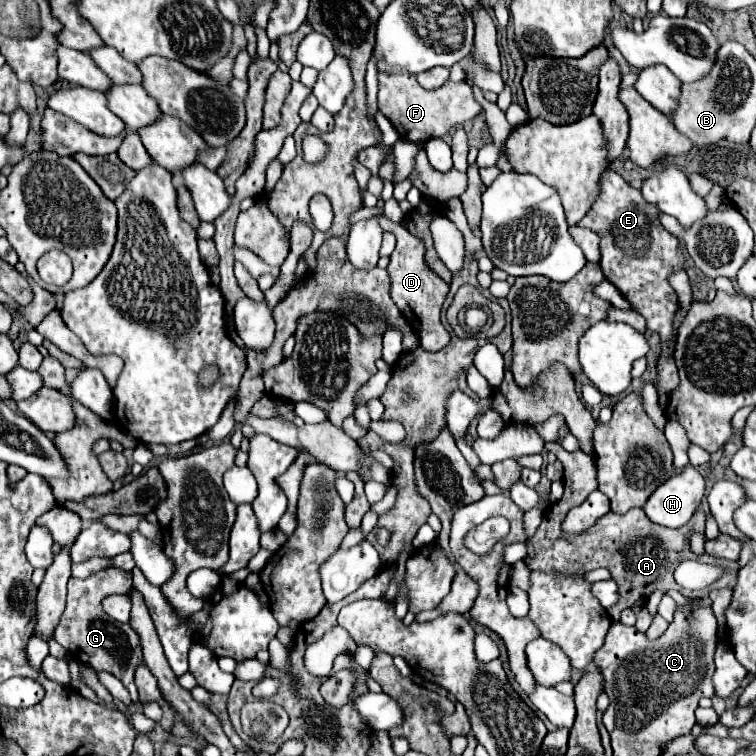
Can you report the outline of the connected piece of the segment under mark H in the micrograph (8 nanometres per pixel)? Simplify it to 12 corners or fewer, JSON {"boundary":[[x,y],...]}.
{"boundary":[[685,466],[649,496],[655,524],[681,528],[705,494],[705,478]]}

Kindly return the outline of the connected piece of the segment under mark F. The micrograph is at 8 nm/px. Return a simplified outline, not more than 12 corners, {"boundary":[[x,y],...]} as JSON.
{"boundary":[[379,74],[379,110],[399,138],[427,142],[481,112],[465,80],[425,90]]}

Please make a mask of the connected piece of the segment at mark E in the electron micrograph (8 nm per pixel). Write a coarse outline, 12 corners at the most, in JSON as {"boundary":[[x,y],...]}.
{"boundary":[[617,172],[579,226],[601,236],[601,272],[663,342],[659,406],[679,384],[669,272],[679,240]]}

